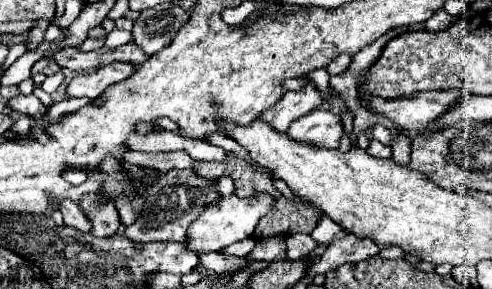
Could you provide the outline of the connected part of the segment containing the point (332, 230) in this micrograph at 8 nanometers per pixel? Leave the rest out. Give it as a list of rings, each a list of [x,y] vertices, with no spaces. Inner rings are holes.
[[[321,214],[317,228],[311,232],[311,236],[319,242],[319,244],[331,244],[331,240],[335,238],[335,234],[341,232],[341,226],[337,222],[331,222],[331,218],[327,218],[327,214]]]

